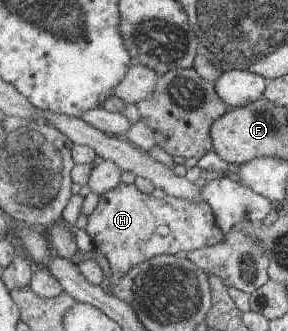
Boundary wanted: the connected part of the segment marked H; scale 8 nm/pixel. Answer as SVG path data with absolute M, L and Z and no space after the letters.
M120 183L114 190L99 196L98 205L89 214L89 221L85 228L90 236L94 249L97 249L109 262L112 277L121 280L138 265L160 255L178 254L178 252L192 252L196 248L216 246L224 240L224 232L218 224L212 205L208 201L191 201L166 194L156 198L154 194L140 192L136 184Z

